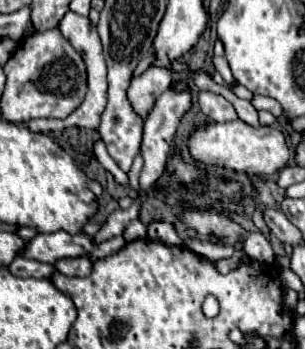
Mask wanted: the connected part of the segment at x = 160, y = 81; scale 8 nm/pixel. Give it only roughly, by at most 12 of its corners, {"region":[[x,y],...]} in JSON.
{"region":[[169,67],[133,77],[127,95],[145,119],[173,83]]}

